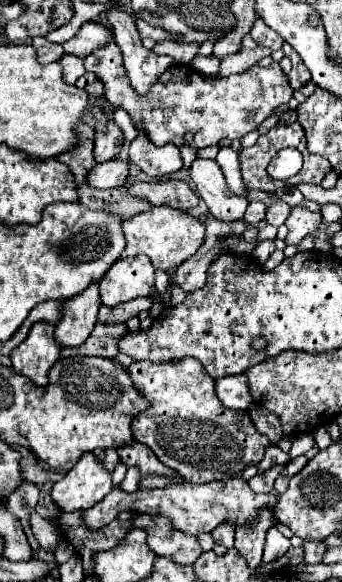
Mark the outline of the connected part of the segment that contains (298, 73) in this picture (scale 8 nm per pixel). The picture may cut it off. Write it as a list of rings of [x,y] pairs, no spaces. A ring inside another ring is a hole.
[[[282,46],[282,50],[284,50],[284,54],[292,60],[292,72],[288,74],[288,82],[290,82],[290,88],[292,90],[298,90],[298,88],[302,88],[304,86],[304,82],[308,82],[310,80],[310,72],[306,70],[306,66],[304,66],[304,62],[302,62],[302,58],[298,58],[298,54],[294,54],[294,50],[290,50],[290,46]]]

